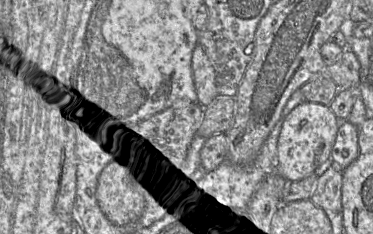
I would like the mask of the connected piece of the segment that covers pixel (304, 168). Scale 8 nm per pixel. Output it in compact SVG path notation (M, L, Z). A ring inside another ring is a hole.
M304 102L284 117L278 136L276 172L289 183L316 176L327 164L340 120L329 107Z

